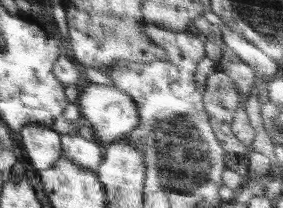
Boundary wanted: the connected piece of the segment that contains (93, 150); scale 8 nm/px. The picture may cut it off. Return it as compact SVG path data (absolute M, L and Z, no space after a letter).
M61 134L62 157L89 170L96 171L103 159L103 151L96 141L87 140L79 134Z

